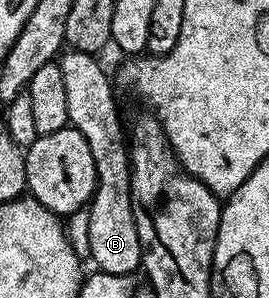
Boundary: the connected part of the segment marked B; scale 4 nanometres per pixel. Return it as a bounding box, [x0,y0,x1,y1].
[58,49,142,275]

